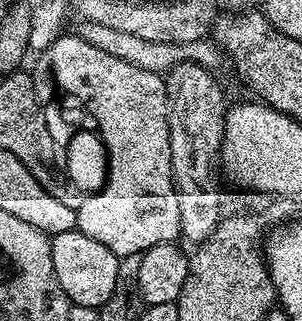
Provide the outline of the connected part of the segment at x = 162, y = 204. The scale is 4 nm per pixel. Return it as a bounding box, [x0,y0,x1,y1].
[48,32,182,259]

